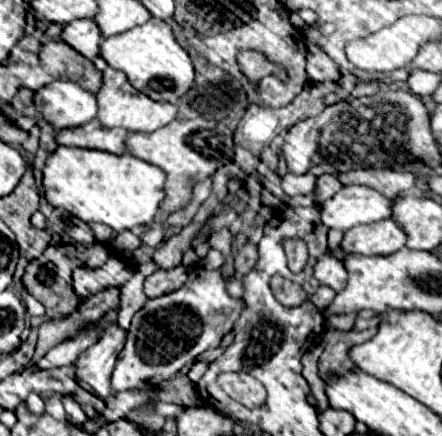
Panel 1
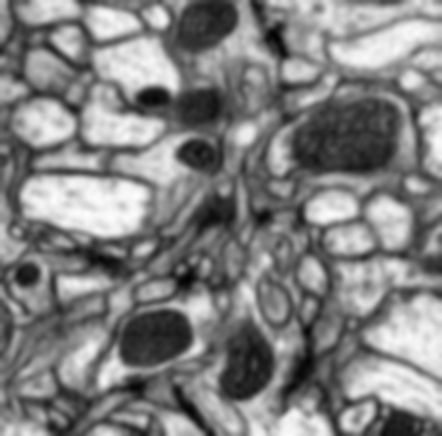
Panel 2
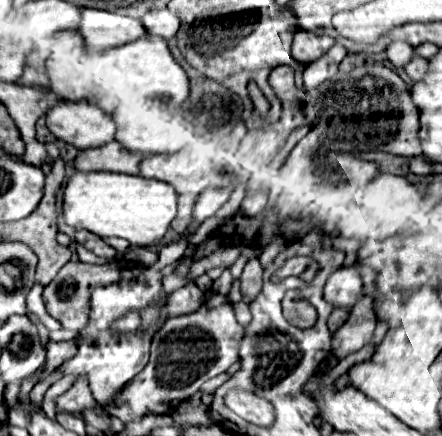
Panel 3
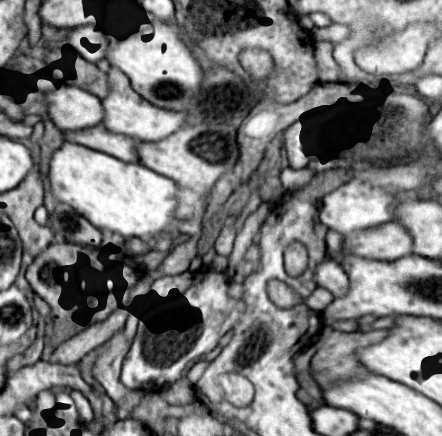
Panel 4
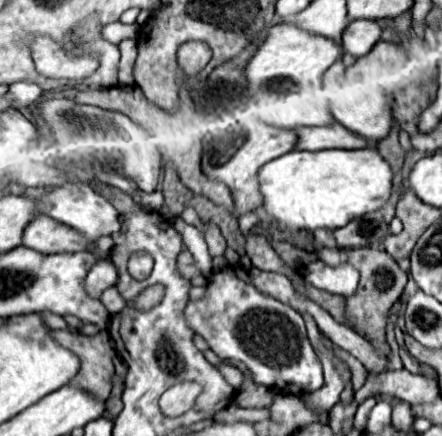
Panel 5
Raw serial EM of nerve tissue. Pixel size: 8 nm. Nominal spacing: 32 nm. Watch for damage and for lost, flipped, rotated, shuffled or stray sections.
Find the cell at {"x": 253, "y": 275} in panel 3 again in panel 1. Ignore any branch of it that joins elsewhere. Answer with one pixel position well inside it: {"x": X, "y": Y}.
{"x": 245, "y": 262}

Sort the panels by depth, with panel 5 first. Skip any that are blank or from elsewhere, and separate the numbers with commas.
5, 4, 1, 2, 3

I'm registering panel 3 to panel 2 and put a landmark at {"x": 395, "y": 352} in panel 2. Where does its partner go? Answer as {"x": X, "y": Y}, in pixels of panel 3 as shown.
{"x": 381, "y": 399}

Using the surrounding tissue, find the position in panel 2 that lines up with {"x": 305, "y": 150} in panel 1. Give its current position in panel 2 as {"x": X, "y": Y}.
{"x": 285, "y": 154}

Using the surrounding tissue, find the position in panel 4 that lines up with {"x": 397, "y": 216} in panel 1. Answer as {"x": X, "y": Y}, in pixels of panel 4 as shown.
{"x": 398, "y": 220}

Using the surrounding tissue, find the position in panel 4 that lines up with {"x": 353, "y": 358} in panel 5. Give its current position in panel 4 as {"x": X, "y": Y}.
{"x": 89, "y": 353}

